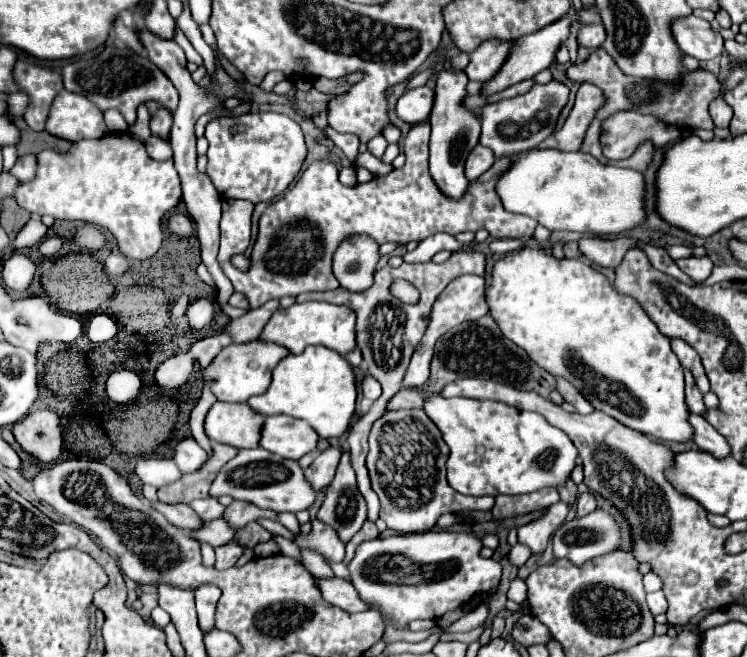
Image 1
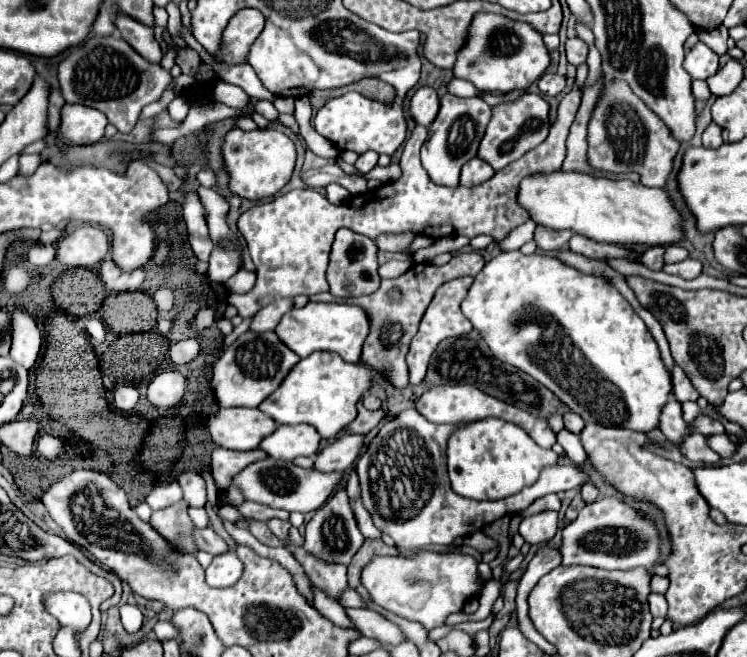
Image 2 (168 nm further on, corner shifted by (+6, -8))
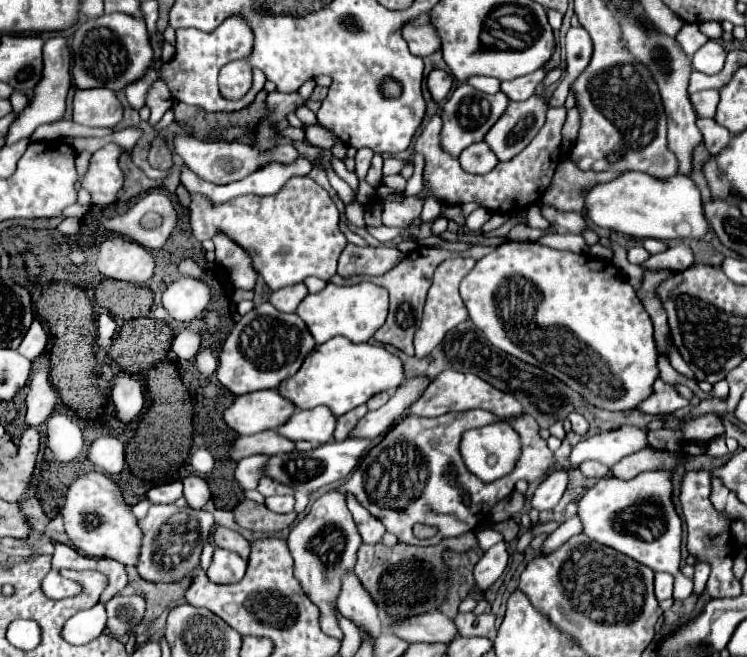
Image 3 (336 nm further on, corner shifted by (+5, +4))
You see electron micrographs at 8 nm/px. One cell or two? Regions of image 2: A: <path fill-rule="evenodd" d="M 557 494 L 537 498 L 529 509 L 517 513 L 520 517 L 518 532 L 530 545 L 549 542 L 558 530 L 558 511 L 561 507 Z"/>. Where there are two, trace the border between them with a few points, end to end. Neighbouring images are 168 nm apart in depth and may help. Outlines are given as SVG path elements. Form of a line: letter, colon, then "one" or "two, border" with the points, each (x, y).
A: two, border (557, 511), (545, 509), (520, 519)

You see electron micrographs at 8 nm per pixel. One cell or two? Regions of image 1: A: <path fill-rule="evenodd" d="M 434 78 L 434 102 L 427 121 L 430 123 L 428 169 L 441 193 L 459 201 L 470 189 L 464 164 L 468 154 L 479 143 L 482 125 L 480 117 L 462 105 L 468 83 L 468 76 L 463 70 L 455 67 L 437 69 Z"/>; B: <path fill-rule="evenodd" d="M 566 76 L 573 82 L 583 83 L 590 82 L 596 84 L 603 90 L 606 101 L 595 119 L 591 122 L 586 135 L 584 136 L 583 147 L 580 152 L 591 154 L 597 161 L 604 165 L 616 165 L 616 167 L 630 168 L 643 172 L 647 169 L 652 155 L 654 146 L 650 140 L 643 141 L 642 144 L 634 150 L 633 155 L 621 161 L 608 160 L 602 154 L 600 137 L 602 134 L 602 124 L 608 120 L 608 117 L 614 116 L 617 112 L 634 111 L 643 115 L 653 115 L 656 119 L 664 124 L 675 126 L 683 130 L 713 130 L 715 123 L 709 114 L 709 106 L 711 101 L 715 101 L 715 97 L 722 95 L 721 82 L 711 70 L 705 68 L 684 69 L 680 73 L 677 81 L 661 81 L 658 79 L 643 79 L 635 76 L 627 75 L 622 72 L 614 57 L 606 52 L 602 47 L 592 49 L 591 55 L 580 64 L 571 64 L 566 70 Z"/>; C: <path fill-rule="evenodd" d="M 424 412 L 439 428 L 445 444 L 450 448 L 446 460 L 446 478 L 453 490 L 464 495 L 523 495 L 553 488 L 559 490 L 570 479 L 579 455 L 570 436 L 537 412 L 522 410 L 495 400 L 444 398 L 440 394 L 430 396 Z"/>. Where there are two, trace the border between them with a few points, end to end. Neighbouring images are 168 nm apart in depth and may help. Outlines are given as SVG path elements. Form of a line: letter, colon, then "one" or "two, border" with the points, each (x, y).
A: one
B: one
C: one

